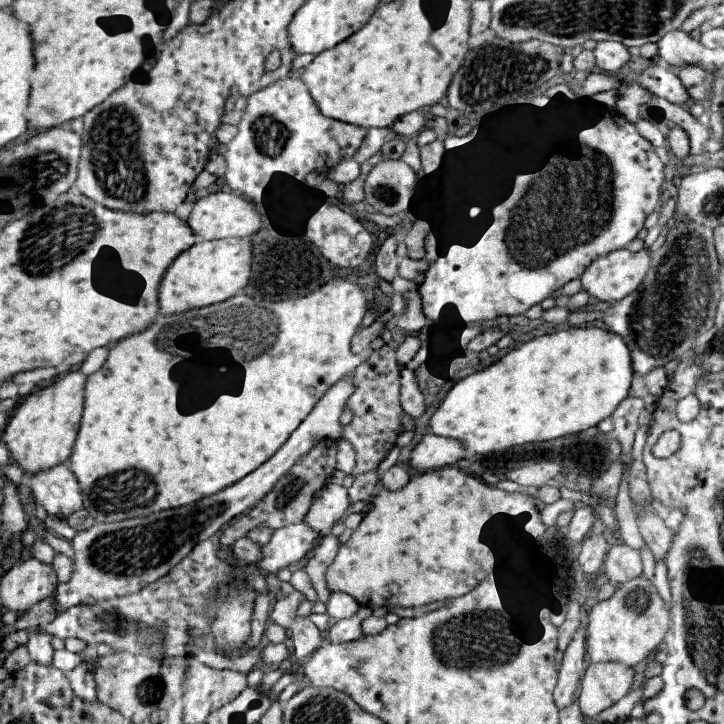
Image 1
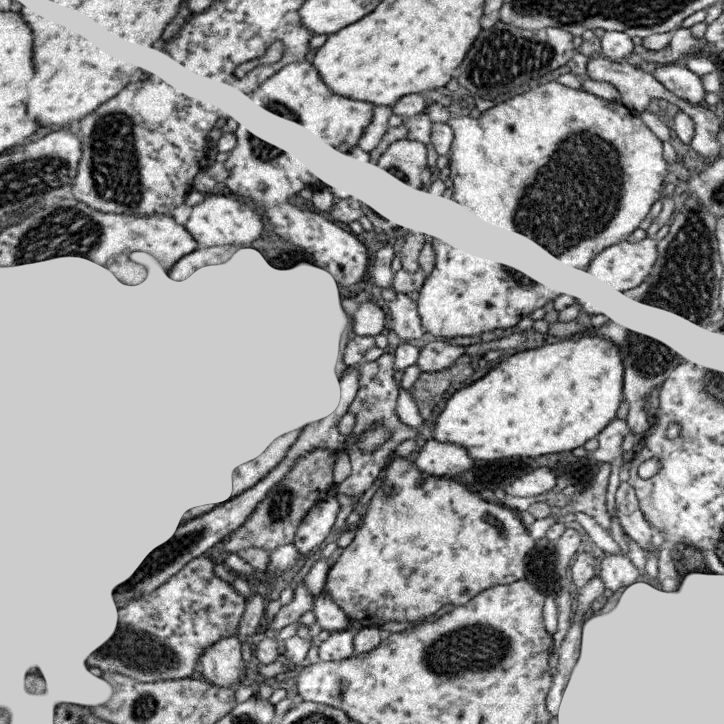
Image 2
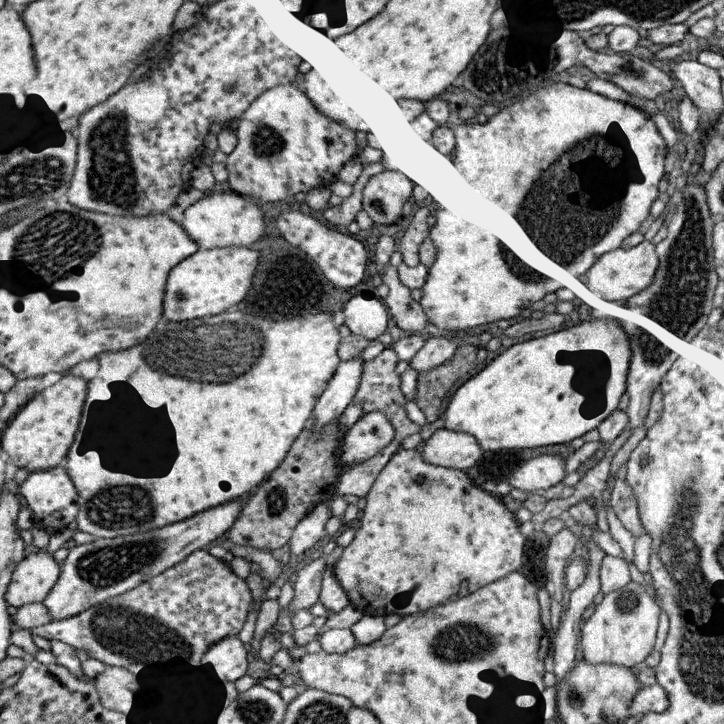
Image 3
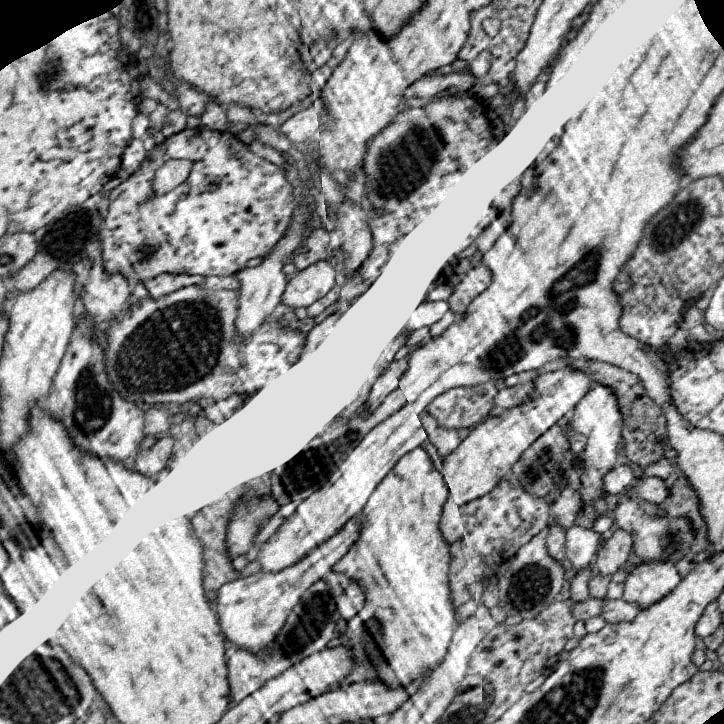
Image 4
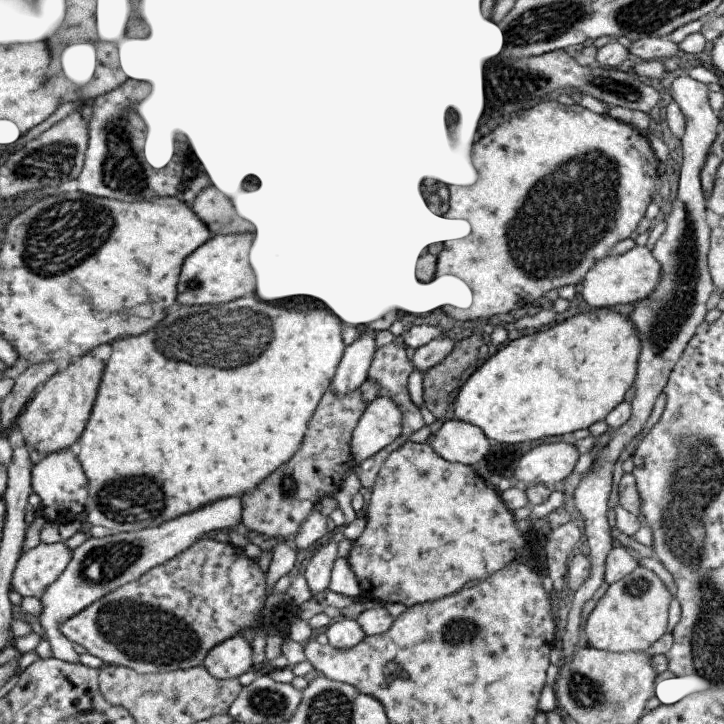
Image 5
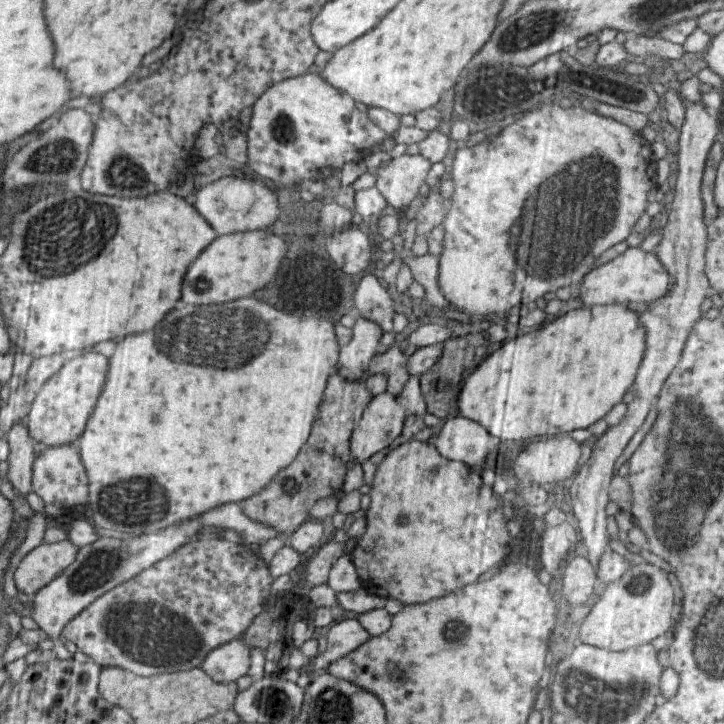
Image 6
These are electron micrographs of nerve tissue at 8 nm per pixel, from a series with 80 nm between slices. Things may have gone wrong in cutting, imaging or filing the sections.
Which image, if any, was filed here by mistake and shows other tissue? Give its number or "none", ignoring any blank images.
4

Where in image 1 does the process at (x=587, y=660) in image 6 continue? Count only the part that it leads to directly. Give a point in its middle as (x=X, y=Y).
(x=603, y=684)

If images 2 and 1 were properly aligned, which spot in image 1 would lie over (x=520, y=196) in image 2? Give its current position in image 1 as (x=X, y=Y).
(x=512, y=211)

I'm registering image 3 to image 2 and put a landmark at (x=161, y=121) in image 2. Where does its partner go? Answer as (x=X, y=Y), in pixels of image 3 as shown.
(x=157, y=122)

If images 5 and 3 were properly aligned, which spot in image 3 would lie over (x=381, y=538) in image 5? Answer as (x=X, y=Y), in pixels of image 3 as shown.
(x=374, y=547)

